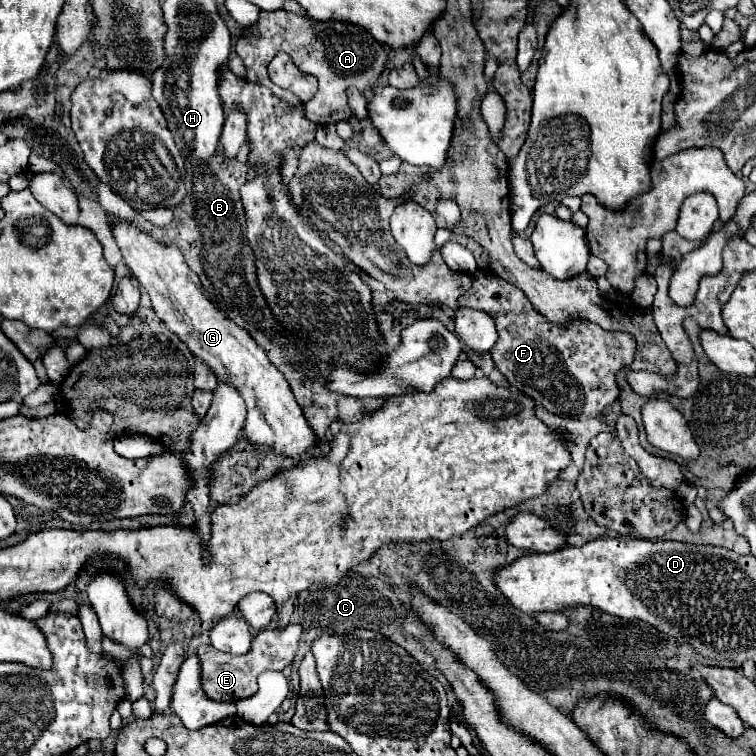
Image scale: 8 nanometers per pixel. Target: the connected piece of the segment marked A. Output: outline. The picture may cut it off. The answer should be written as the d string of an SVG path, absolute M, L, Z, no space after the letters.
M286 9L278 11L262 11L260 21L252 27L246 27L242 35L236 41L236 55L246 65L246 79L252 83L268 85L278 97L284 97L286 101L292 101L292 105L300 105L300 97L296 97L292 91L276 87L268 77L268 63L276 57L276 53L284 51L292 57L294 65L300 71L306 71L318 79L318 91L316 95L304 103L306 117L316 125L326 123L338 123L350 119L352 111L346 101L346 87L354 85L360 91L366 89L366 85L374 85L378 75L384 71L384 65L388 63L388 57L384 53L384 45L370 39L370 33L364 33L364 29L356 25L344 25L340 21L326 21L322 23L322 33L310 33L312 25L310 19L298 17L296 13L290 13Z

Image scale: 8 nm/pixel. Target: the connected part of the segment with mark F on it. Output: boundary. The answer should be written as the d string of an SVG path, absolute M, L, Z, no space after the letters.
M484 271L474 273L472 289L468 289L458 303L460 307L482 309L494 319L498 341L490 349L490 355L496 367L504 373L504 377L512 387L532 397L538 405L566 419L588 419L588 417L602 417L602 411L618 399L616 373L622 367L628 367L636 357L636 339L630 333L610 333L590 321L572 321L566 327L550 323L530 305L530 301L524 297L524 293L520 293L520 289L508 285L508 281L496 275L490 273L484 275Z

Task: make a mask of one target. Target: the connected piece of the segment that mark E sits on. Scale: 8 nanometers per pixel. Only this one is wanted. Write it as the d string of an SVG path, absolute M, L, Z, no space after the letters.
M288 625L284 629L263 630L253 638L250 653L242 657L234 657L230 653L222 653L218 649L212 649L212 645L200 645L198 647L198 659L202 663L202 687L206 695L214 701L240 701L246 697L252 697L258 689L256 679L262 671L282 671L286 669L296 651L298 651L298 639L300 639L300 625Z

